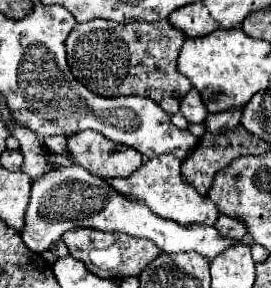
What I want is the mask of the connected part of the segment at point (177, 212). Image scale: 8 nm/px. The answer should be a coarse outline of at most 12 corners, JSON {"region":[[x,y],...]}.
{"region":[[176,155],[110,185],[181,225],[214,225],[218,209],[180,177]]}

